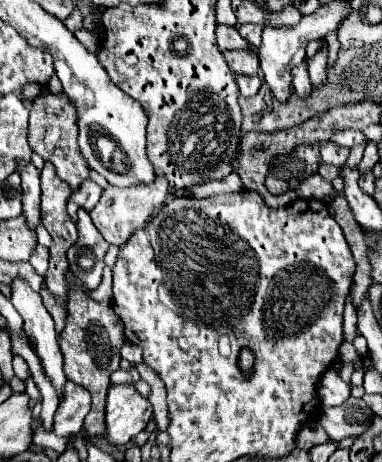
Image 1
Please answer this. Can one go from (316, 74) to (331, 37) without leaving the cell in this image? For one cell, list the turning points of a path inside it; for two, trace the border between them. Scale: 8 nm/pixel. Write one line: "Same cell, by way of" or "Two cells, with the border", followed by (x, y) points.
Two cells, with the border (325, 38), (329, 46), (327, 67)

